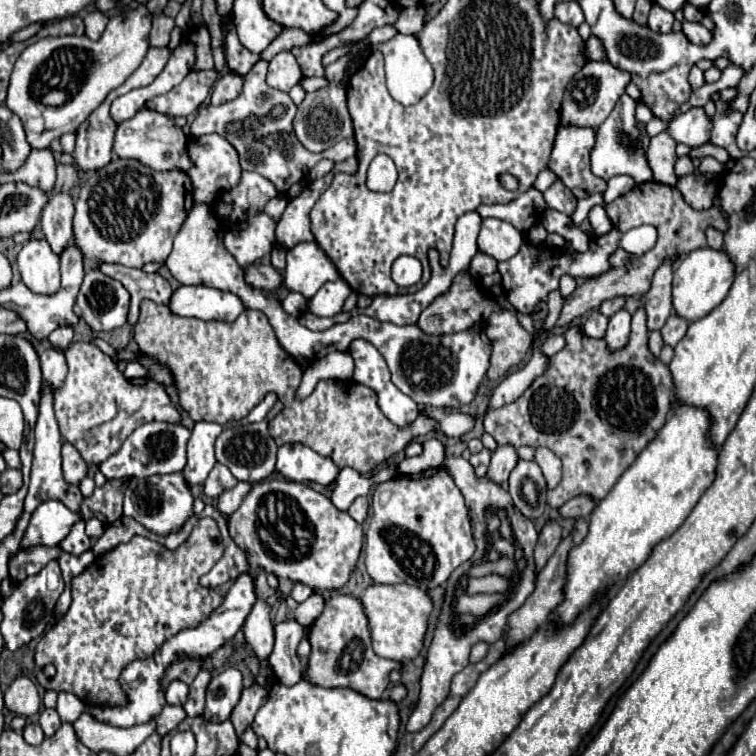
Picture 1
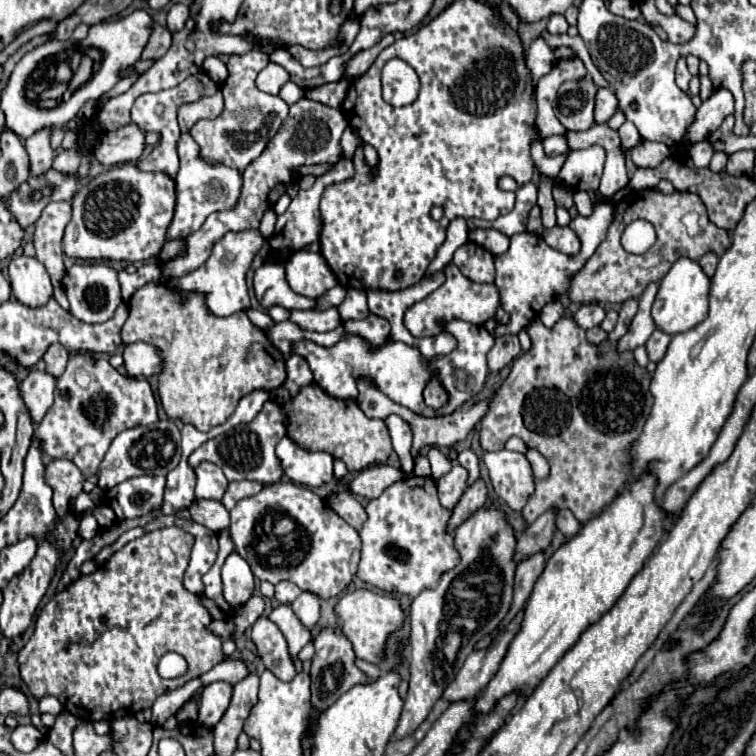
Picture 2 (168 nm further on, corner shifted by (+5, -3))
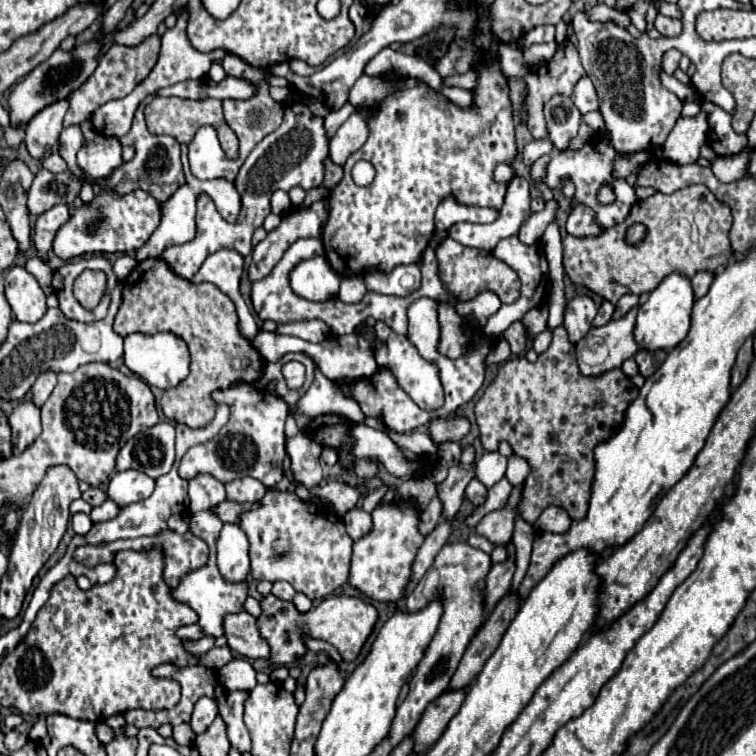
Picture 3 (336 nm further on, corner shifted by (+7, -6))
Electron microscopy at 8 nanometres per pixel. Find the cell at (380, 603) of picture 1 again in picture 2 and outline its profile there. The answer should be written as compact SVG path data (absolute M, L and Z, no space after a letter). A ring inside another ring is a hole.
M354 590L344 594L336 602L334 612L338 616L338 630L352 642L356 658L372 662L372 664L382 660L386 636L390 636L390 632L400 628L404 622L404 612L400 604L392 596L378 594L372 590Z

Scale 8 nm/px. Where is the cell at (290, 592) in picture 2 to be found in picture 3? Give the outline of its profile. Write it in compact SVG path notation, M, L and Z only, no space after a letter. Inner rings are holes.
M276 581L274 587L272 587L272 595L276 595L276 597L282 599L282 601L292 601L294 595L296 595L296 591L294 591L294 587L292 587L290 583L286 583L286 581Z

